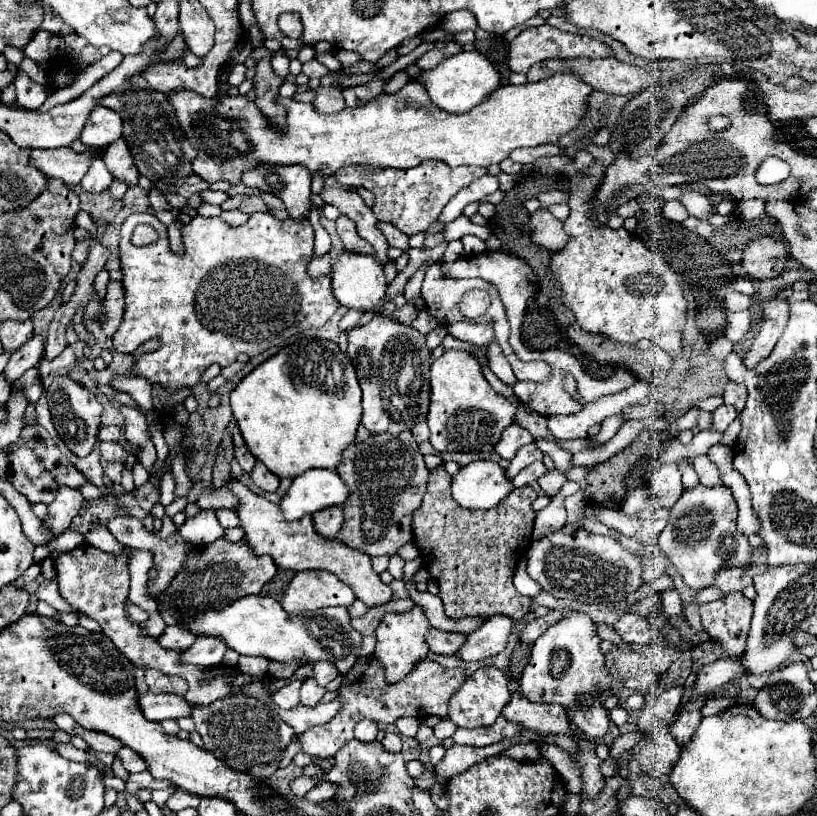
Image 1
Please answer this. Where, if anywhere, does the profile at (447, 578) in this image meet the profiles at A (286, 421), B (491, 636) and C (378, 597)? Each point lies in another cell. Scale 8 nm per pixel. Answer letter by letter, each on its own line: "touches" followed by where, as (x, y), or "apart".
A: apart
B: touches (502, 614)
C: apart

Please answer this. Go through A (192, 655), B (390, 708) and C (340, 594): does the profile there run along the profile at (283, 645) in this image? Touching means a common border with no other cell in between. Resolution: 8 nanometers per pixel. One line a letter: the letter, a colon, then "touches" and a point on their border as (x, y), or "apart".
A: touches (216, 637)
B: touches (350, 667)
C: touches (309, 610)

